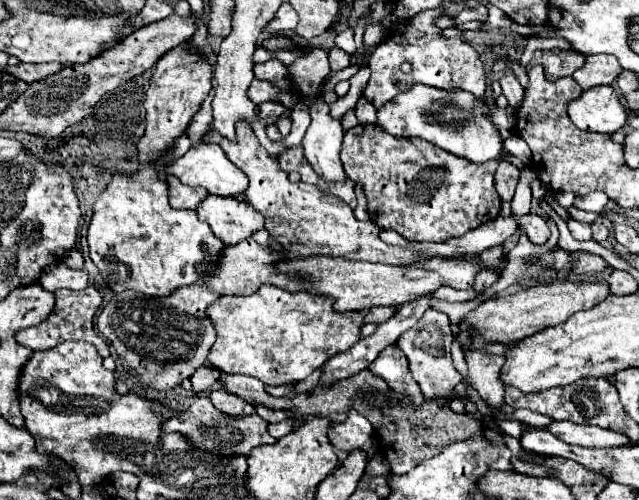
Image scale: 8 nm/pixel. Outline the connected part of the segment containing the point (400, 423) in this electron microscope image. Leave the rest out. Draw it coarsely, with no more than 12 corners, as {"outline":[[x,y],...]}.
{"outline":[[370,370],[296,398],[222,374],[224,388],[268,408],[372,424],[394,476],[482,422],[394,392]]}

